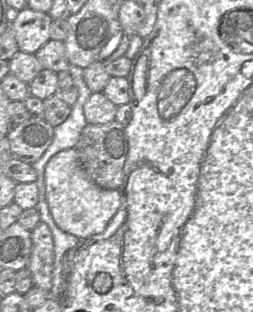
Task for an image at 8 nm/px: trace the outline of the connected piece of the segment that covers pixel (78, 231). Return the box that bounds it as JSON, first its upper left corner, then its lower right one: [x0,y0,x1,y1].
[45,148,121,239]

